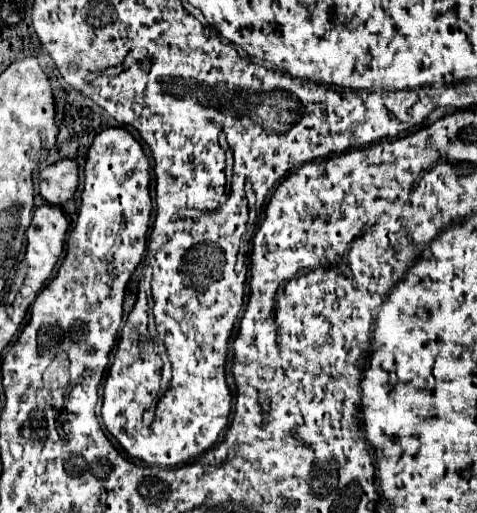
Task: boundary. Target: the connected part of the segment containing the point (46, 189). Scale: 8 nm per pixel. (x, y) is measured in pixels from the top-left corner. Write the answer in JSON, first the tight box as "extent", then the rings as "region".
{"extent":[39,158,79,206],"region":[[[73,158],[59,160],[57,164],[41,170],[39,176],[41,176],[41,186],[39,186],[41,196],[53,206],[61,206],[67,200],[71,200],[73,194],[77,192],[79,162]]]}

